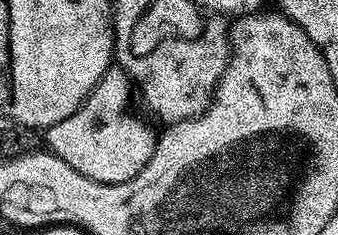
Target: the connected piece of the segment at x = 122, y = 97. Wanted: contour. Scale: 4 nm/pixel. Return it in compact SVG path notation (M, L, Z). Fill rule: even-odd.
M112 66L105 70L101 82L87 95L82 106L69 118L46 129L46 147L57 158L61 158L77 174L93 178L93 182L116 184L129 182L153 158L157 139L156 129L151 129L139 116L130 112L133 100L133 81L122 67Z

